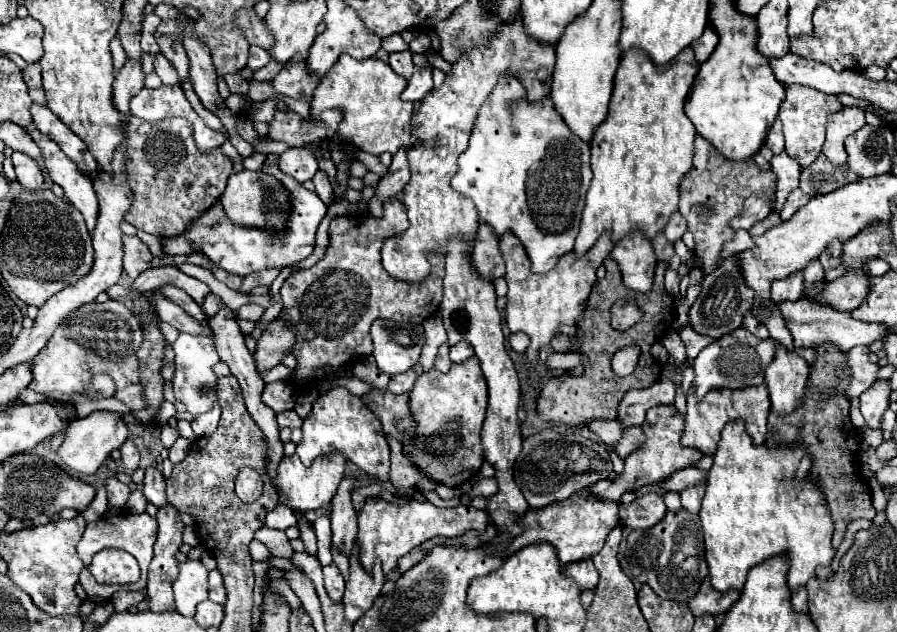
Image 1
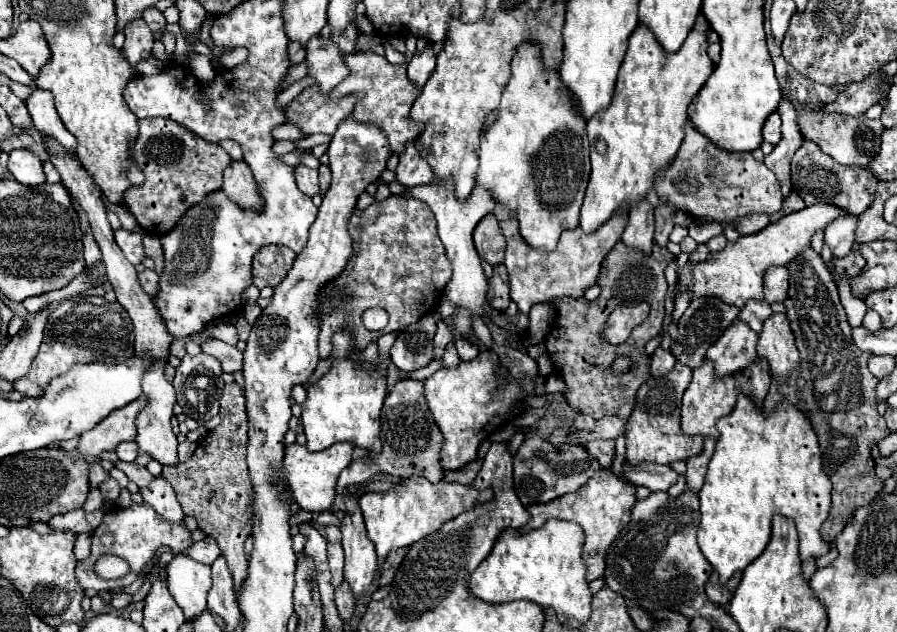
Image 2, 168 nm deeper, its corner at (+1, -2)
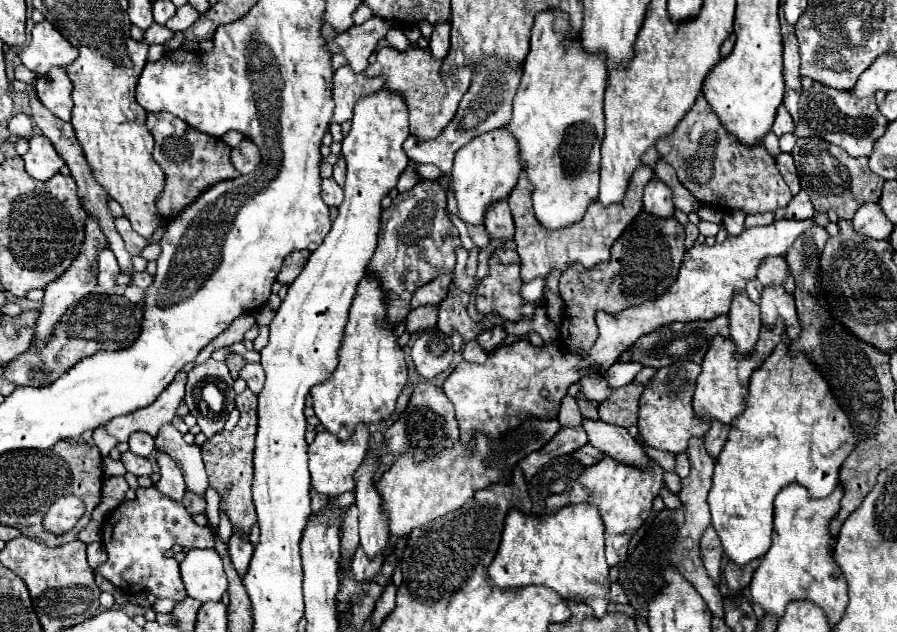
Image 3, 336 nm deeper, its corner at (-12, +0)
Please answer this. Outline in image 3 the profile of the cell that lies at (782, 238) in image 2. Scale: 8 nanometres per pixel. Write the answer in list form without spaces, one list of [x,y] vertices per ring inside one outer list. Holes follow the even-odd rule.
[[[776,220],[770,226],[762,226],[762,228],[746,228],[742,234],[738,236],[728,236],[722,244],[694,244],[690,250],[686,250],[684,260],[682,260],[682,268],[678,272],[678,278],[674,280],[674,284],[660,294],[656,300],[648,300],[638,306],[630,306],[624,312],[616,312],[616,314],[606,314],[606,312],[598,312],[596,314],[596,326],[598,326],[598,338],[596,344],[590,348],[590,352],[584,354],[574,354],[574,352],[564,351],[552,344],[544,344],[544,346],[534,346],[530,344],[526,338],[508,344],[508,346],[500,346],[496,348],[492,354],[488,354],[486,364],[472,364],[462,360],[454,372],[446,378],[444,382],[444,392],[450,398],[450,402],[456,408],[456,420],[460,424],[460,440],[464,440],[464,444],[468,444],[472,440],[472,434],[476,430],[488,434],[490,438],[498,438],[502,432],[516,428],[522,420],[536,416],[536,418],[556,418],[558,412],[558,404],[560,400],[566,396],[566,390],[570,384],[578,382],[585,374],[604,374],[618,358],[624,350],[628,350],[640,336],[654,332],[656,328],[668,326],[672,322],[694,322],[694,320],[712,320],[712,316],[720,316],[720,314],[728,314],[730,310],[730,302],[734,292],[742,290],[746,286],[748,280],[756,278],[756,270],[760,266],[760,262],[766,256],[782,256],[786,254],[786,250],[794,244],[794,240],[810,230],[814,226],[814,220],[804,220],[804,222],[796,222],[796,220]],[[548,390],[550,396],[542,398],[540,392]]]

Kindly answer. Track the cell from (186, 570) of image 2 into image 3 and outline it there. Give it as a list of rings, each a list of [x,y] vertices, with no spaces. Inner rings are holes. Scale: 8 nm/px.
[[[214,548],[188,550],[180,564],[180,572],[188,596],[200,602],[218,602],[228,588],[222,558]]]

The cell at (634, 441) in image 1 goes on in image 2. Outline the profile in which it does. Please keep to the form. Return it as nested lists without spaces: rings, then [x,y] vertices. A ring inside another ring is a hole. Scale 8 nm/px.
[[[593,440],[587,444],[587,450],[601,462],[603,468],[611,468],[615,458],[615,440]]]

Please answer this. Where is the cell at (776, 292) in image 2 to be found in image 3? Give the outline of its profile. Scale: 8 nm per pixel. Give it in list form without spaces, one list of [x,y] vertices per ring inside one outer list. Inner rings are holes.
[[[772,256],[772,260],[764,260],[764,264],[760,264],[760,272],[756,274],[756,278],[762,282],[762,286],[770,286],[770,284],[784,284],[788,276],[788,264],[784,258],[776,258]]]

